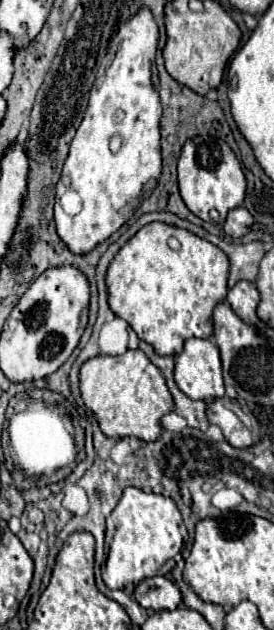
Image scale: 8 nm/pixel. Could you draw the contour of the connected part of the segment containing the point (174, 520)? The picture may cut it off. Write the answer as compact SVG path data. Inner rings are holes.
M127 487L121 501L107 517L105 543L109 543L109 552L105 562L102 579L109 589L121 589L127 595L133 595L133 589L143 579L155 575L167 575L175 567L175 556L181 553L183 537L179 527L183 525L181 513L173 499L145 493L137 487Z

